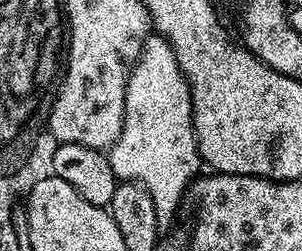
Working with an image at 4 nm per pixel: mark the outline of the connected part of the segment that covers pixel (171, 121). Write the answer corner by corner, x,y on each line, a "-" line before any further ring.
150,35
141,48
140,56
136,57
132,65
125,87
123,130
113,147
108,149
107,155
111,162
111,170
115,170
118,181
133,180
142,184
147,194
151,194
159,226
162,230
168,229
181,199
185,196
185,187
194,183
193,175
203,168
203,161
197,152
197,135
193,133
193,99
189,93
189,84
179,70
179,62
171,46
161,36

